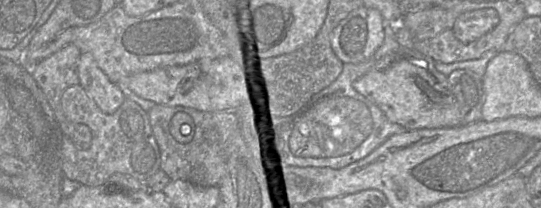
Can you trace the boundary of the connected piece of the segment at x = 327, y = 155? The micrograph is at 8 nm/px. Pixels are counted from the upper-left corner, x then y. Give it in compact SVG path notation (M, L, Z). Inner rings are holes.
M386 23L384 41L372 57L363 63L344 63L338 78L314 94L298 112L270 113L269 138L281 170L309 166L341 169L365 158L392 135L408 131L405 127L388 120L376 104L353 86L357 79L374 68L377 61L400 48L395 31L396 23Z

